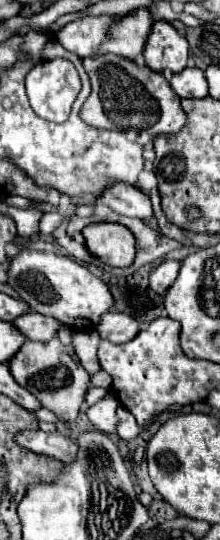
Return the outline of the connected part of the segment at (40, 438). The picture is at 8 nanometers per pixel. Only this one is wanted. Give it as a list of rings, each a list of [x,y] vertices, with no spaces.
[[[36,430],[36,432],[20,432],[16,436],[16,440],[28,448],[28,450],[34,450],[34,452],[40,452],[40,454],[48,454],[48,456],[54,456],[58,460],[62,460],[64,464],[66,462],[72,462],[76,454],[72,452],[78,452],[78,446],[64,434],[60,432],[42,432],[42,430]]]

